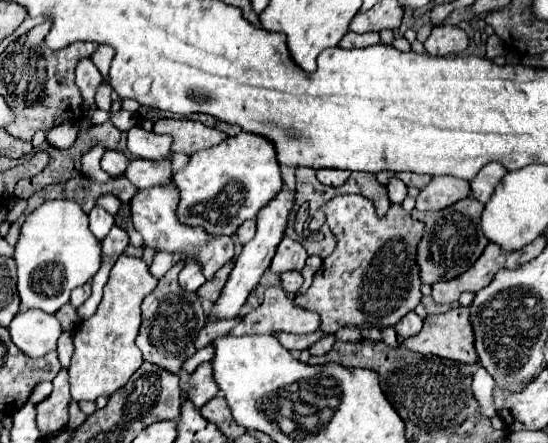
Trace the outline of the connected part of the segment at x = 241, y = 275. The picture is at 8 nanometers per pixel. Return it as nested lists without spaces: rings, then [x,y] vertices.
[[[283,188],[283,192],[279,192],[279,198],[273,198],[257,214],[257,234],[255,234],[255,238],[251,242],[247,242],[243,246],[241,254],[237,256],[237,262],[235,262],[233,272],[229,274],[229,280],[227,280],[225,288],[221,290],[221,296],[217,298],[217,302],[211,308],[209,322],[219,322],[219,320],[229,320],[229,318],[237,318],[239,316],[243,304],[247,302],[247,296],[259,284],[261,276],[267,272],[267,268],[271,264],[271,258],[275,254],[275,248],[277,248],[277,244],[283,238],[283,232],[285,232],[285,226],[287,226],[287,216],[289,216],[289,210],[293,206],[293,198],[295,198],[293,192],[289,192],[287,188]]]

